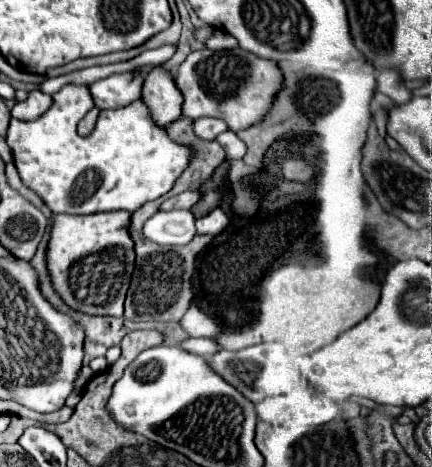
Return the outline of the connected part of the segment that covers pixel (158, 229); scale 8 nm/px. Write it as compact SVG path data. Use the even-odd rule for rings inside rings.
M190 210L156 212L144 224L144 236L162 246L188 244L196 234L194 216Z

